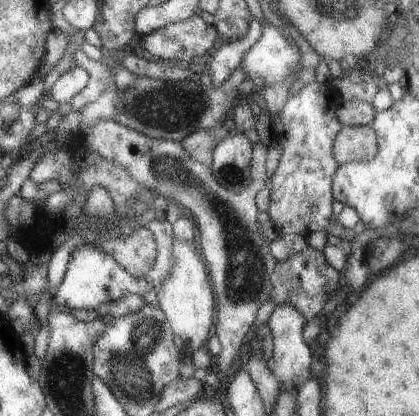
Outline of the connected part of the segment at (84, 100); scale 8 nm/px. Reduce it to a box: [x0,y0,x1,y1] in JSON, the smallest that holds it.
[69,50,115,111]

